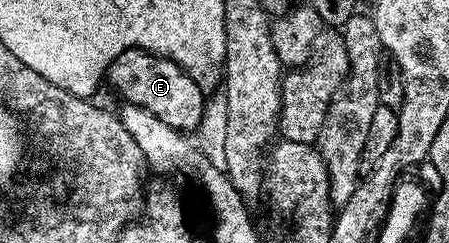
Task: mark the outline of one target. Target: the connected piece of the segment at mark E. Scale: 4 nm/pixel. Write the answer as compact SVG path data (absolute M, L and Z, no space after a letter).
M127 50L122 52L108 65L106 86L109 86L118 97L129 106L146 108L146 112L158 116L162 124L181 132L192 132L192 129L204 118L205 91L197 82L169 58L162 58L148 50Z

